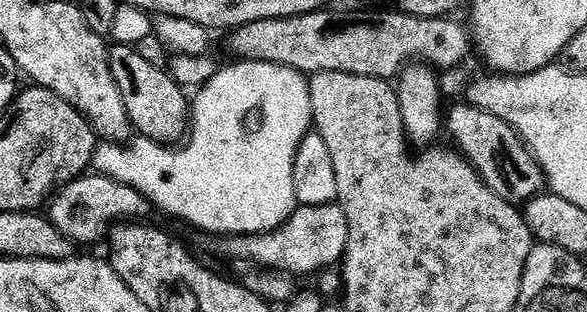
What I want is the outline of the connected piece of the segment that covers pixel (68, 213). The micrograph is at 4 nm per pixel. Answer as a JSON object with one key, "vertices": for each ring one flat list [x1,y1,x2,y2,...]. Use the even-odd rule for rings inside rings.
{"vertices":[[86,173,80,179,65,184,52,196,47,207,47,217,74,245,97,243,106,238,107,232,118,221,141,217,147,208,147,200,135,189,123,185,108,175]]}

